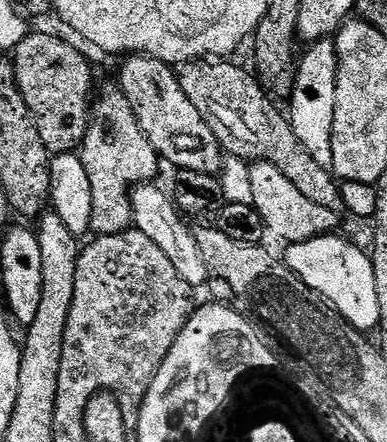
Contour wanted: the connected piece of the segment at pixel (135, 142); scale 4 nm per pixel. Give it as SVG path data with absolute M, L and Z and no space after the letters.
M118 89L104 91L95 96L90 107L88 128L78 154L90 177L93 193L93 215L91 230L96 235L113 235L127 231L133 226L132 196L133 187L155 180L156 170L162 167L154 145L142 133L130 101Z

